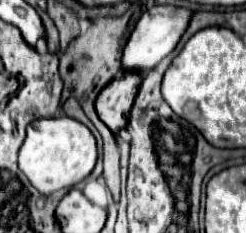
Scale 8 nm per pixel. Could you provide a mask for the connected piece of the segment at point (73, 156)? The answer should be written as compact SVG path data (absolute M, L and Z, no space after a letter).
M68 116L34 120L26 130L26 140L18 154L18 168L26 174L30 184L48 196L62 188L72 188L82 182L96 164L96 140L92 132Z

